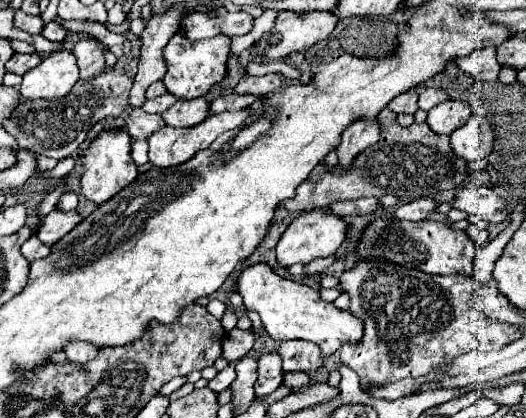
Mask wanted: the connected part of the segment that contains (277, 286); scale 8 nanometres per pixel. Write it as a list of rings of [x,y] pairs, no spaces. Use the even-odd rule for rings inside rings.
[[[265,264],[243,270],[237,278],[237,292],[243,296],[247,310],[259,312],[263,328],[273,340],[307,340],[321,348],[325,356],[335,354],[343,344],[359,344],[363,338],[363,322],[349,310],[339,310],[333,302],[323,302],[319,292],[281,278]]]

